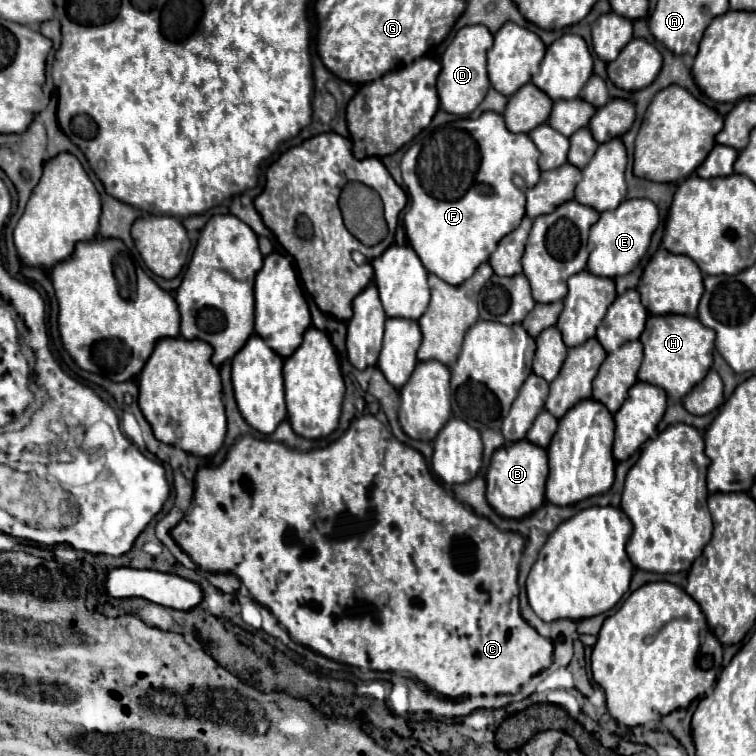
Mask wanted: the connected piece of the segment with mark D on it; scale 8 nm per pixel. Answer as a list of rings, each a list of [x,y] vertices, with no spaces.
[[[466,26],[460,28],[446,48],[442,56],[442,72],[438,76],[438,96],[440,96],[440,108],[452,114],[470,114],[476,110],[476,106],[484,100],[490,80],[486,72],[486,52],[492,46],[492,34],[488,28],[478,26]]]

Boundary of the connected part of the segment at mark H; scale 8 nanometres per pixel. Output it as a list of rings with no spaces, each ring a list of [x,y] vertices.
[[[664,314],[664,316],[648,316],[646,330],[640,336],[640,342],[644,344],[644,360],[638,370],[638,380],[660,386],[668,392],[670,398],[682,400],[686,392],[712,366],[712,352],[714,352],[714,330],[700,324],[698,318],[682,316],[682,314]]]

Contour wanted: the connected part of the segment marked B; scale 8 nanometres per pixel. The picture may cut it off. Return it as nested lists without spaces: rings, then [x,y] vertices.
[[[518,440],[498,448],[492,454],[492,462],[486,472],[486,500],[504,518],[522,518],[540,508],[544,502],[544,484],[548,476],[546,450],[530,444],[530,440]]]

